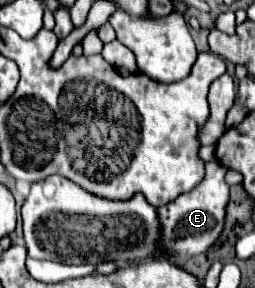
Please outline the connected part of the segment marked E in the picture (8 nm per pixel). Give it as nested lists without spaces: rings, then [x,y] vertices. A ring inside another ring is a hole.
[[[214,160],[205,166],[204,178],[200,182],[200,186],[192,188],[186,194],[180,194],[174,202],[160,206],[158,208],[158,216],[162,222],[162,244],[166,248],[166,256],[170,262],[176,260],[186,260],[194,254],[202,254],[208,248],[212,248],[222,230],[224,230],[224,218],[226,218],[226,206],[230,200],[230,188],[224,182],[224,174],[226,168]]]

